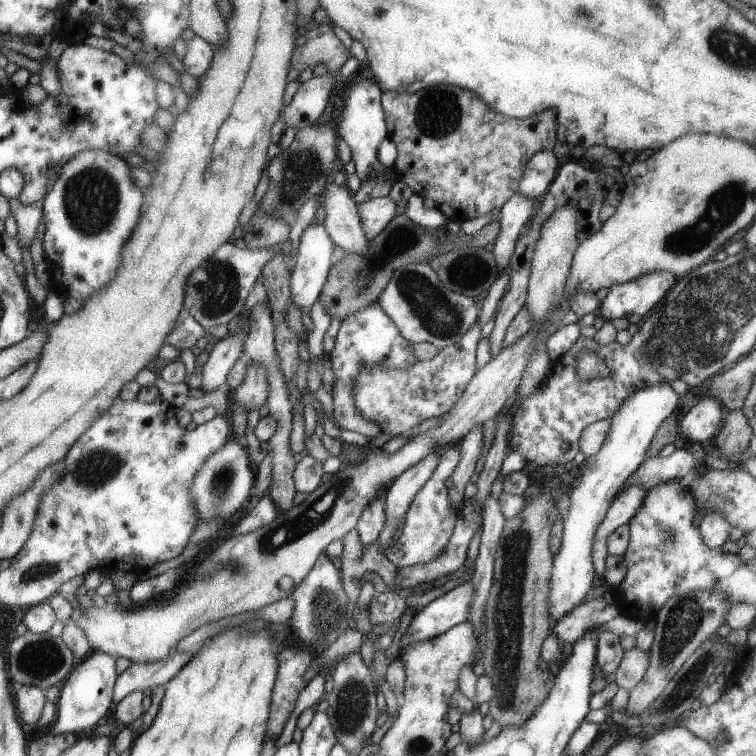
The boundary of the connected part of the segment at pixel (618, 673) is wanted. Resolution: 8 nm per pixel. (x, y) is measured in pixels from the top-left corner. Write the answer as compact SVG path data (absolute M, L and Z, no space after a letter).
M637 647L626 650L614 670L614 682L618 688L624 688L627 692L631 690L648 667L649 657L647 651L639 650Z

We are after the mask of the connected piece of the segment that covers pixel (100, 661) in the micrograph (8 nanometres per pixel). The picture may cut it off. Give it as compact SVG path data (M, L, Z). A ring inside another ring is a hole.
M95 649L80 663L73 666L67 678L58 686L59 697L55 704L54 716L47 725L50 733L74 733L75 730L77 732L87 730L87 728L93 728L101 716L105 716L111 704L113 684L117 684L115 659L116 656L109 658L103 651L97 652Z

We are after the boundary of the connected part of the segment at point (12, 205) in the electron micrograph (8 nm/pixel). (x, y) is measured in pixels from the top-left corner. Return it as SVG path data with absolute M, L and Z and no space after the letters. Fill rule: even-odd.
M10 198L8 203L10 214L18 228L16 237L19 239L19 244L29 248L30 242L35 238L39 218L42 218L42 200L30 205L22 205L17 198Z

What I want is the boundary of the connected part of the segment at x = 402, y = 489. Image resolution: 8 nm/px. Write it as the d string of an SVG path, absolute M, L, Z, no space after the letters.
M437 450L437 452L426 454L421 461L415 462L409 469L405 469L387 486L384 527L376 536L381 552L388 548L387 544L394 533L395 526L404 517L415 493L430 479L431 473L439 462L441 452L441 450Z

